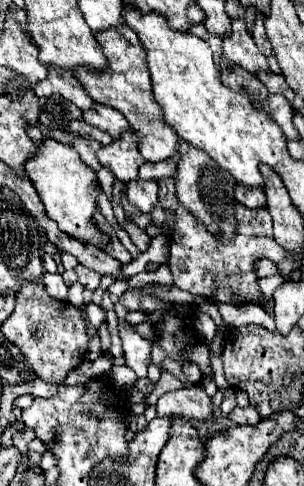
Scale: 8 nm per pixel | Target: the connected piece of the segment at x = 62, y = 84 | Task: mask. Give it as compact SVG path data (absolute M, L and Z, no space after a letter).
M48 68L48 76L36 84L34 88L36 96L50 96L50 94L62 94L66 100L72 100L80 110L90 110L94 102L86 94L86 90L72 80L70 72L56 72L56 68Z

